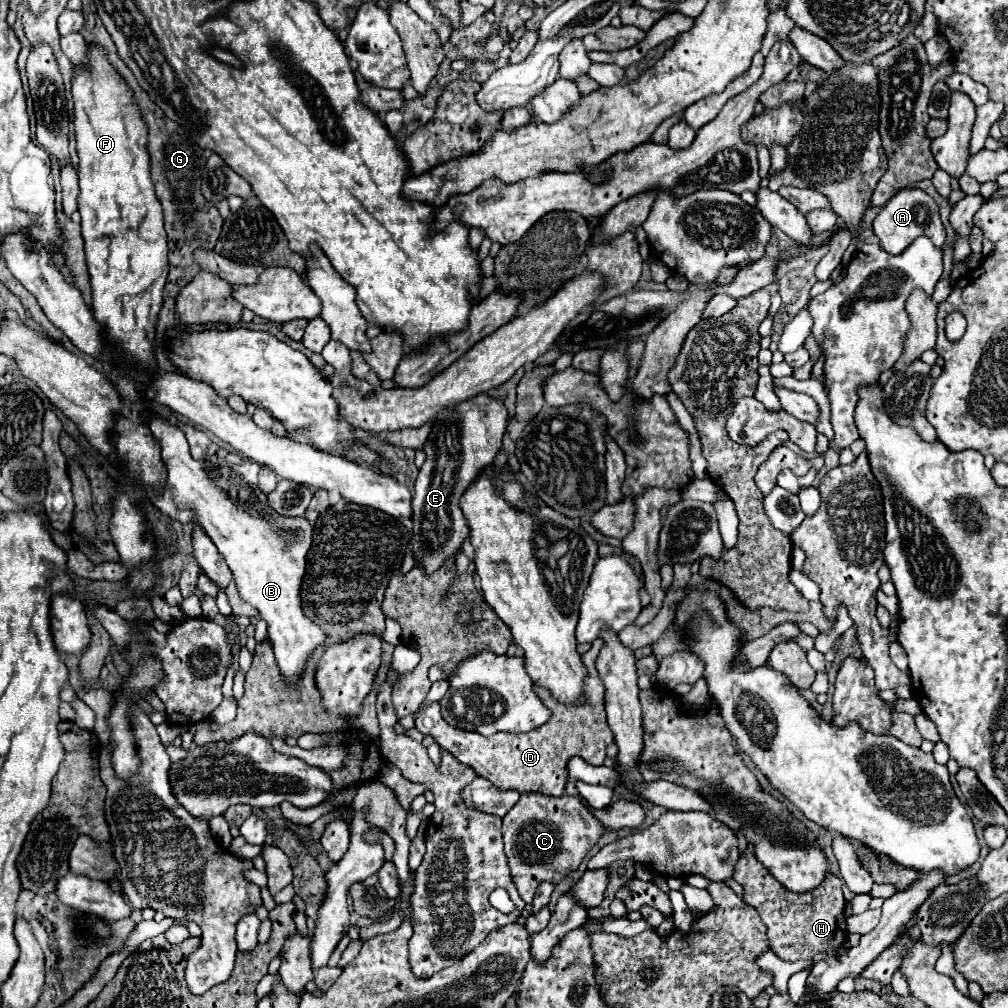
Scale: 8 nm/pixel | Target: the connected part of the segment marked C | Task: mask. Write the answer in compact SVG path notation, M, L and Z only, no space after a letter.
M522 794L516 806L502 818L502 834L504 834L504 852L508 856L508 864L512 870L512 880L526 904L532 904L534 892L540 882L550 880L552 884L558 884L570 870L576 870L582 862L582 858L588 854L588 850L598 842L598 838L604 834L602 824L588 812L588 808L582 804L576 796L542 796L542 794Z

